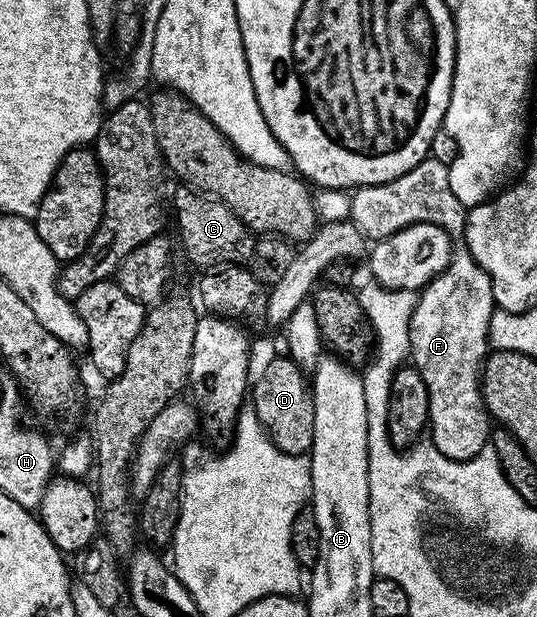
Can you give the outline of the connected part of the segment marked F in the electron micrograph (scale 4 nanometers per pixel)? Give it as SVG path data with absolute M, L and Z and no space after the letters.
M427 157L415 169L403 173L390 183L378 183L375 187L358 187L352 192L349 205L349 219L366 237L384 237L402 230L411 223L429 222L441 226L453 242L450 261L441 275L422 287L417 295L417 304L411 313L409 322L409 353L412 366L423 377L427 384L427 401L429 402L428 438L443 453L443 457L462 463L475 457L491 443L491 416L485 409L481 396L480 373L482 366L490 354L489 326L495 310L493 302L493 286L489 275L471 257L465 244L465 217L467 209L451 193L449 169L438 159Z

